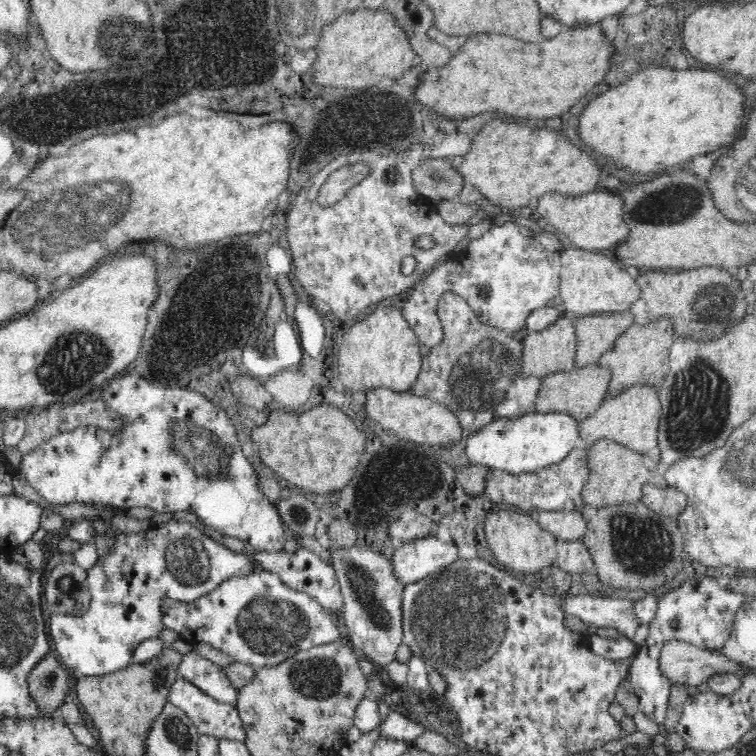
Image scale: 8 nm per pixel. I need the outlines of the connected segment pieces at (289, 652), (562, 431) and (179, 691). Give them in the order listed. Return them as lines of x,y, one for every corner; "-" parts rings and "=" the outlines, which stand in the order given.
255,567
248,574
234,574
224,578
214,590
196,600
164,600
162,610
164,626
178,632
182,641
192,646
199,642
208,643
225,655
231,656
236,663
245,663
255,668
272,668
307,649
341,641
336,622
316,600
290,589
276,574
=
526,411
515,416
499,416
494,422
467,432
465,452
471,463
486,465
512,474
528,473
560,462
575,446
581,445
579,421
569,413
=
182,676
172,683
169,700
186,711
199,733
213,734
219,740
245,740
246,727
244,726
244,721
240,718
236,703
222,702
210,696
202,687
188,681
188,679
184,679

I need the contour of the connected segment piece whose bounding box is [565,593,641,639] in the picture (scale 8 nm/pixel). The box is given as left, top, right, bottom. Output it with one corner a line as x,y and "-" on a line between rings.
584,593
576,598
566,597
565,602
566,613
578,616
584,624
616,628
631,639
641,624
636,603
624,597
598,597

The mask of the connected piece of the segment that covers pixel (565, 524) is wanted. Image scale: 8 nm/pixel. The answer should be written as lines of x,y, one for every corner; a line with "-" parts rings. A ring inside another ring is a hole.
578,509
535,510
537,522
557,539
574,541
583,539
589,522

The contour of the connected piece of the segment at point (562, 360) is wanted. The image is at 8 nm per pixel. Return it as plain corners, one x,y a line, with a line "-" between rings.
561,311
556,322
539,331
525,330
522,369
527,375
545,377
556,371
566,370
574,366
578,350
578,329
576,329
576,315

